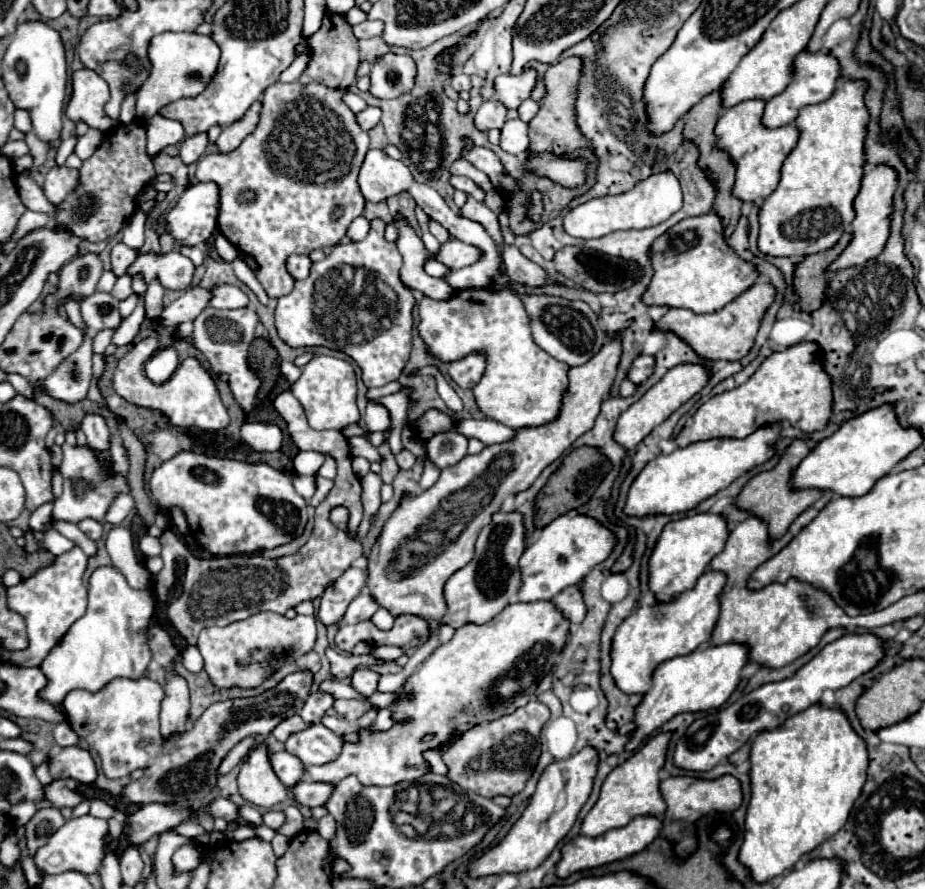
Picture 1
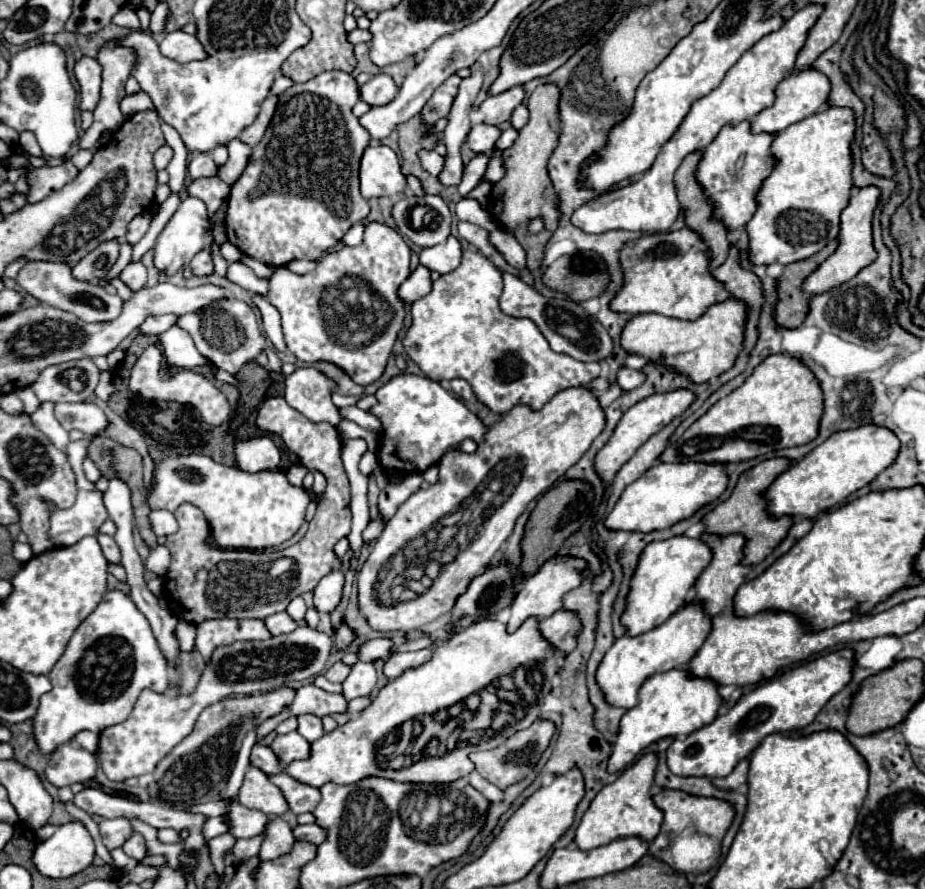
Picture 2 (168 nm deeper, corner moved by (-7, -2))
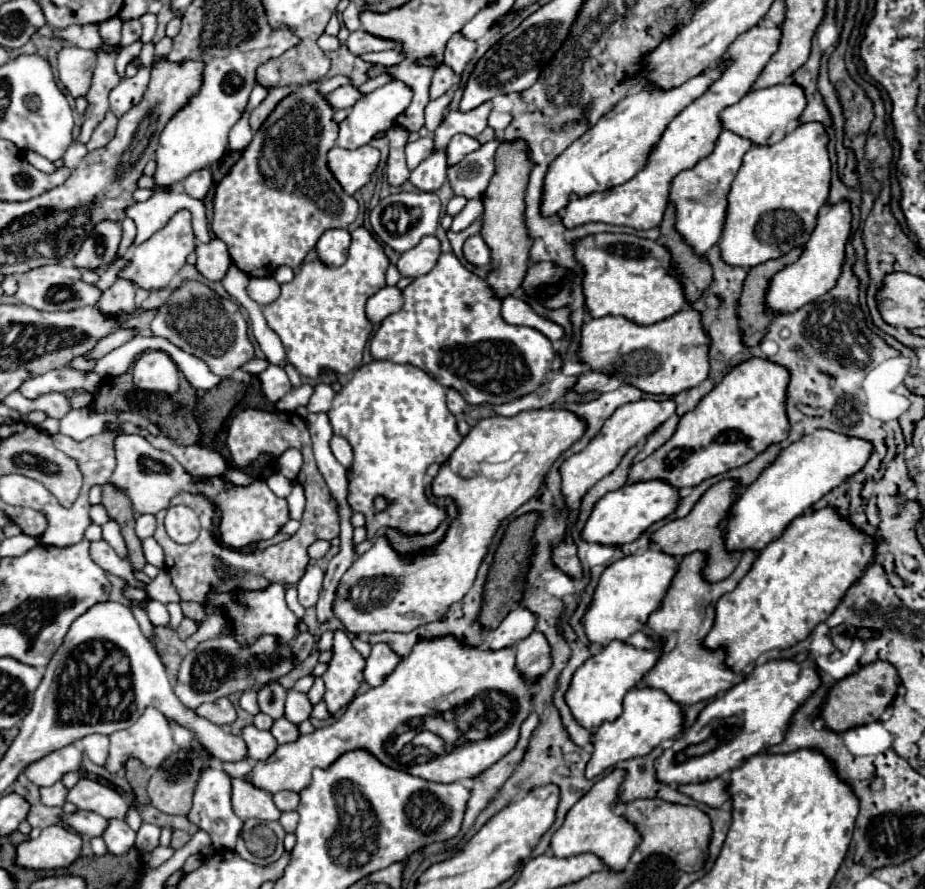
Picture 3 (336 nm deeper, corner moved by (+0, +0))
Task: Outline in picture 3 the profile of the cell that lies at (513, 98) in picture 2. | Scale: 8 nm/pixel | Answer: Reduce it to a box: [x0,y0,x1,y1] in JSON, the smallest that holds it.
[433,102,493,148]

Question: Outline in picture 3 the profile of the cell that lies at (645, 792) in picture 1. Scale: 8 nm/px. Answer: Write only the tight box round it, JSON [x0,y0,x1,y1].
[551,768,641,870]

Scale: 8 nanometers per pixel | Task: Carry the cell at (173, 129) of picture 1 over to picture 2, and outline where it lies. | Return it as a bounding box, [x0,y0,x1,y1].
[154,146,172,170]

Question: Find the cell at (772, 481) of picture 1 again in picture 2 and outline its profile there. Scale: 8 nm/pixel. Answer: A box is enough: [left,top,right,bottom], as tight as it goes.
[702,458,790,566]

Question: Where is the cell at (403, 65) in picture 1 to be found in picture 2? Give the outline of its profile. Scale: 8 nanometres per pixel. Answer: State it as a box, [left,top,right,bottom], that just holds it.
[360,74,398,106]

